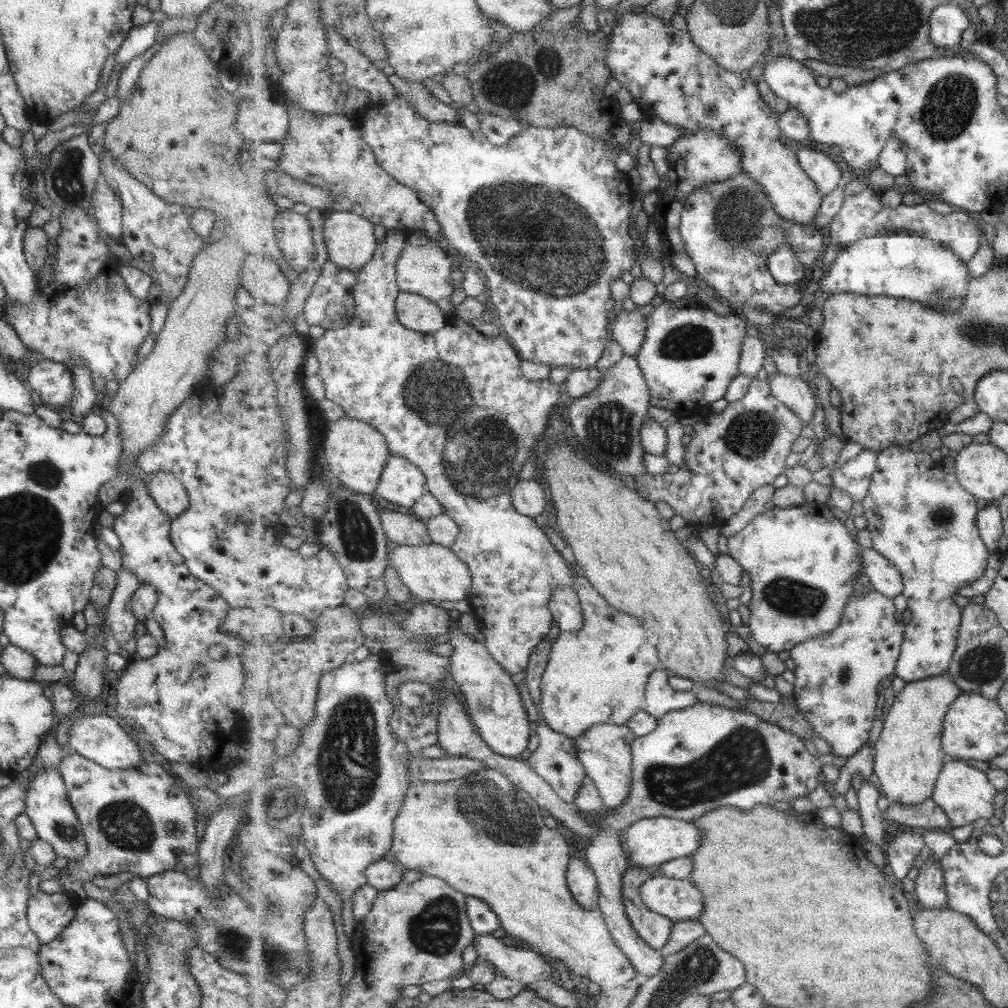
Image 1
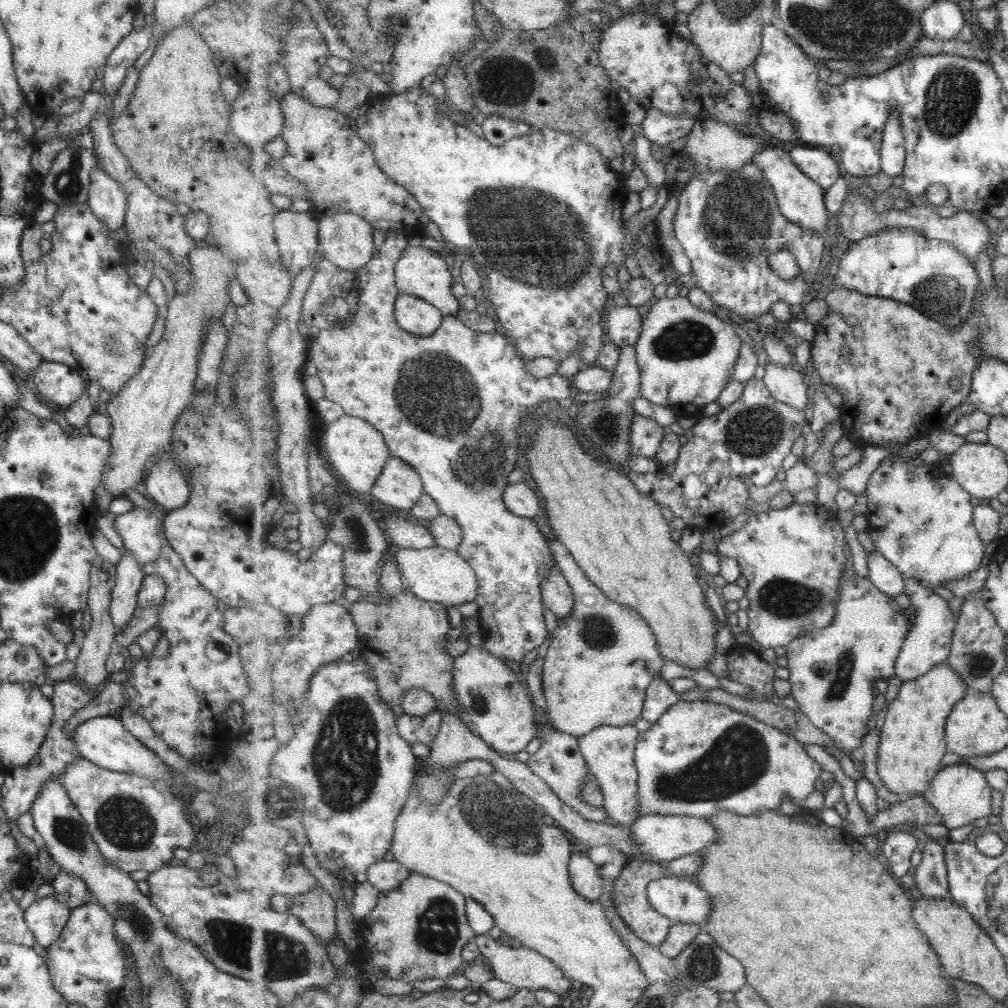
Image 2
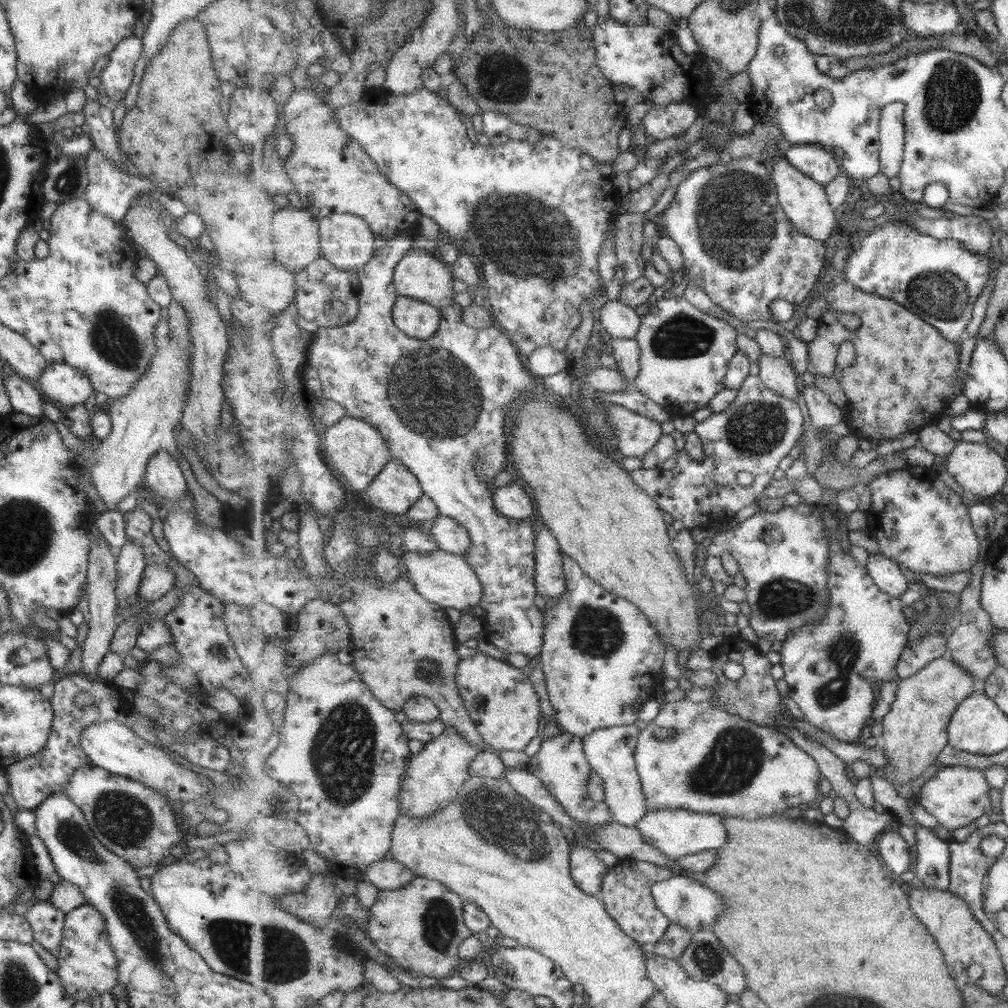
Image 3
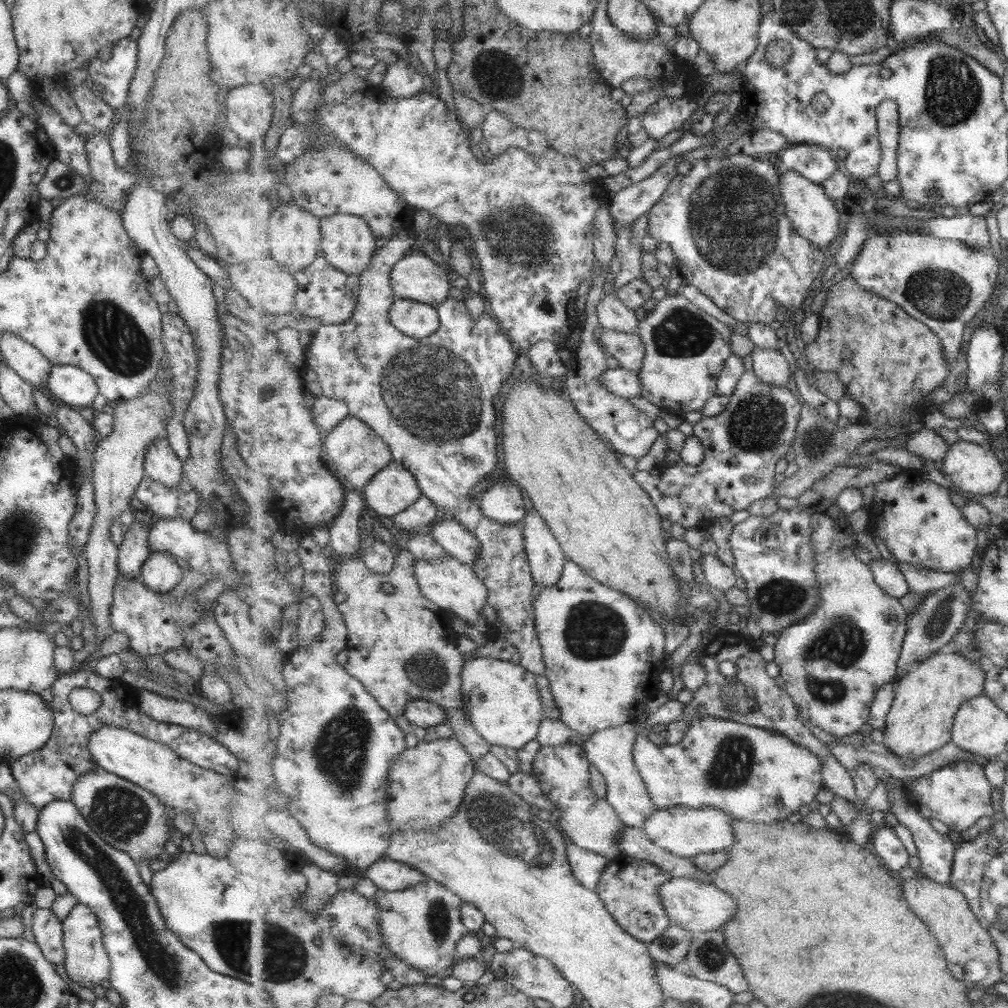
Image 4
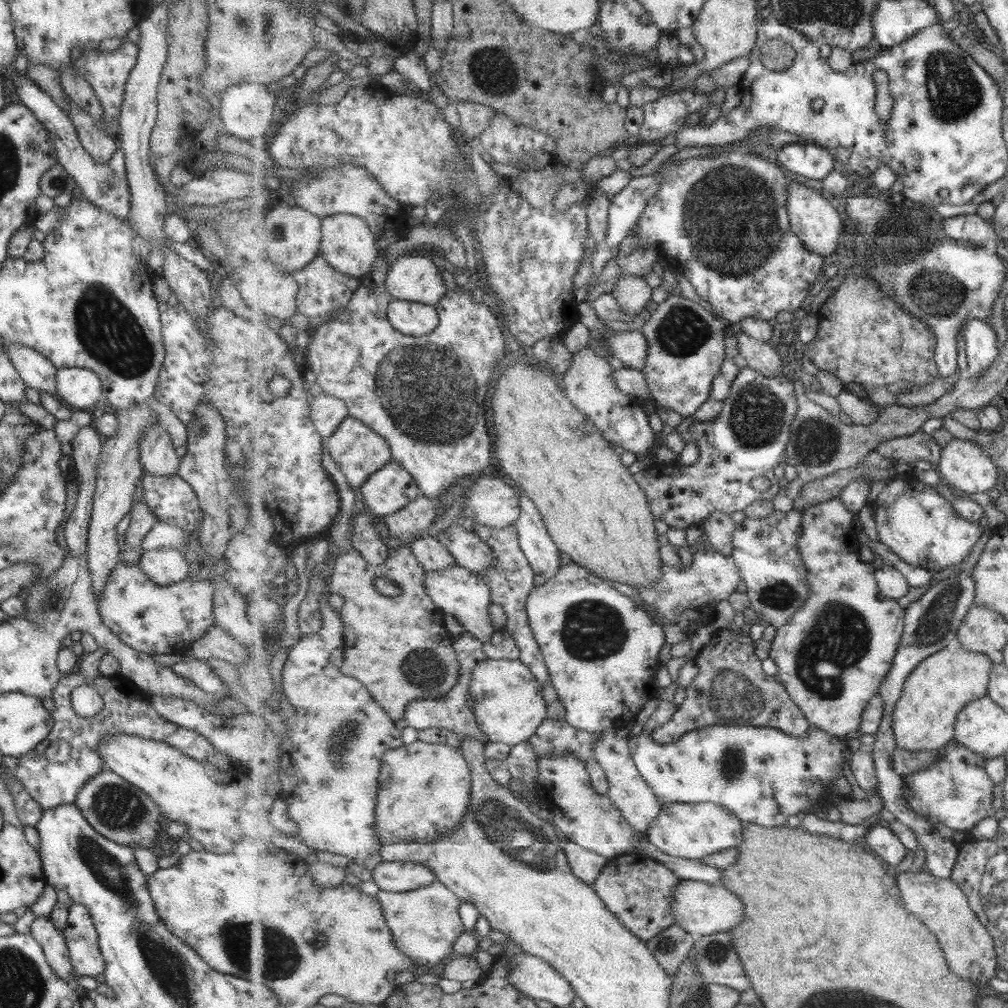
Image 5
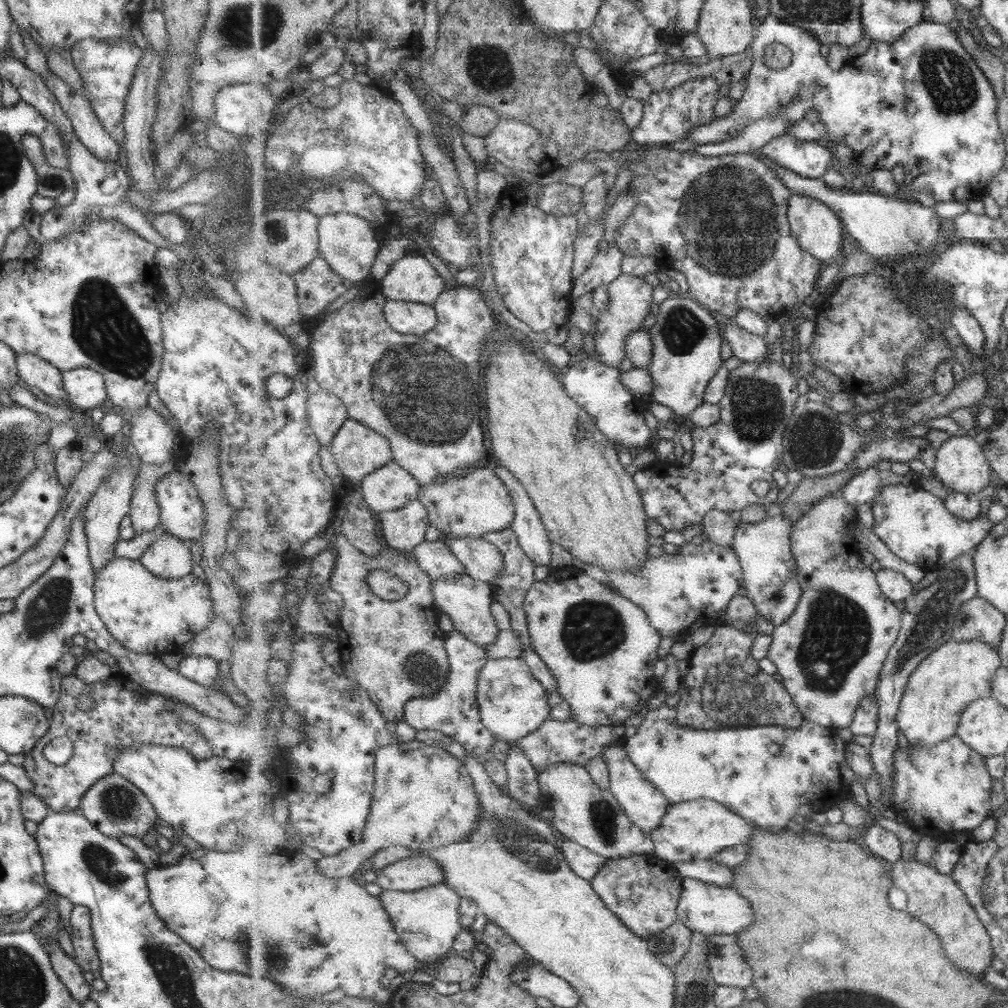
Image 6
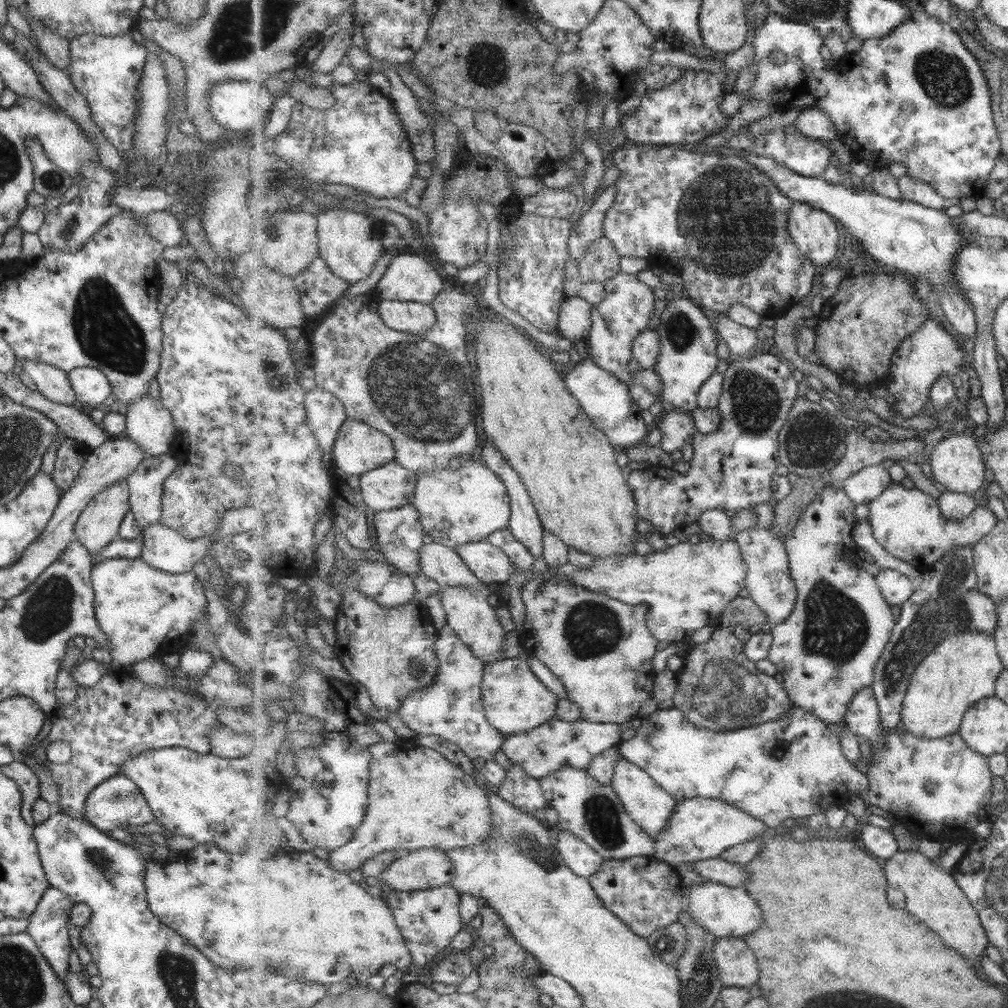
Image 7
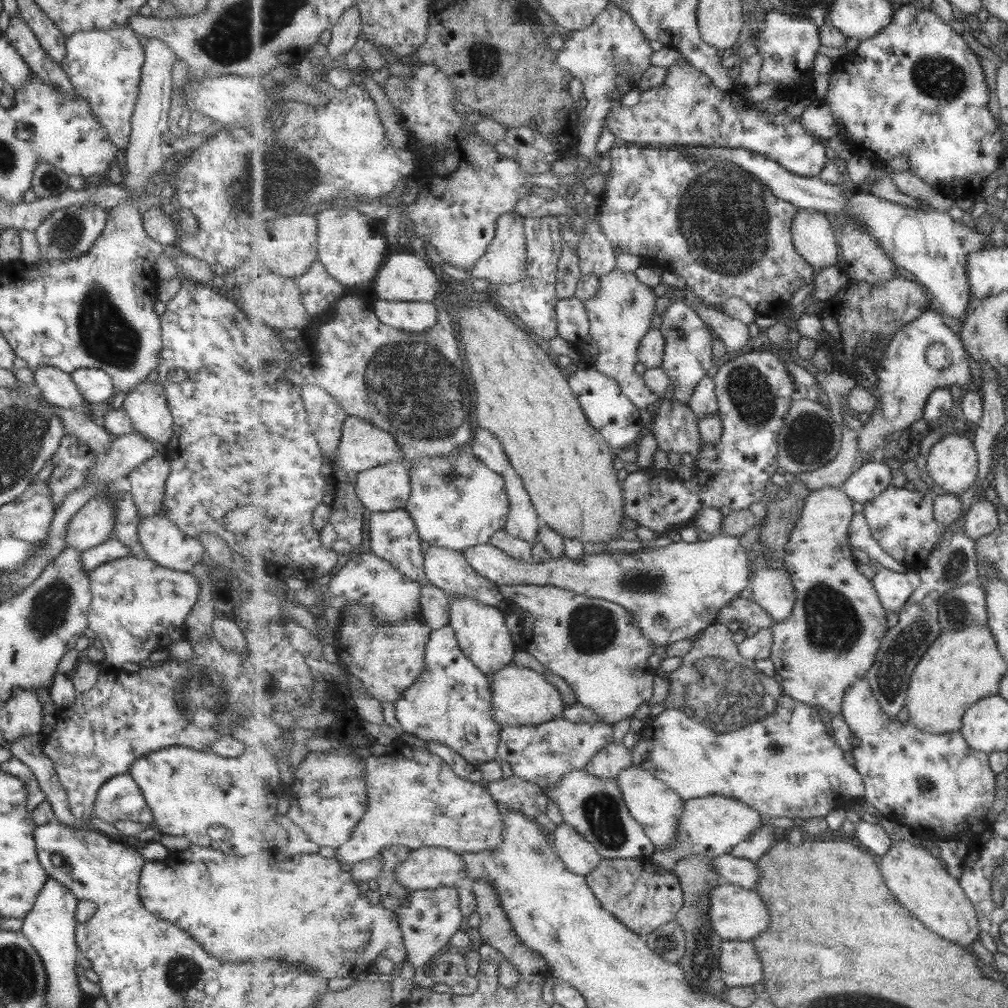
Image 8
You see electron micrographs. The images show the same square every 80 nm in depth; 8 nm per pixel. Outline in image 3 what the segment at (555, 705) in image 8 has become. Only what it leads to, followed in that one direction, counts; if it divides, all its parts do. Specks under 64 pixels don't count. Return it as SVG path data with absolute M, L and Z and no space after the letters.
M479 651L475 656L462 659L458 666L458 687L470 717L478 731L491 749L525 751L530 742L539 734L542 715L540 698L527 670L515 668L493 656L487 656Z

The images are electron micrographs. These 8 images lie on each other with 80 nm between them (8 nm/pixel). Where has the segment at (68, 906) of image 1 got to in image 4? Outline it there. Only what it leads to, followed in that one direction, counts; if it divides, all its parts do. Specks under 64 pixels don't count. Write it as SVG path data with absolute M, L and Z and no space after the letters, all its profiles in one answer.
M38 909L31 917L33 943L40 948L44 959L51 964L62 964L64 947L62 942L62 928L51 909Z

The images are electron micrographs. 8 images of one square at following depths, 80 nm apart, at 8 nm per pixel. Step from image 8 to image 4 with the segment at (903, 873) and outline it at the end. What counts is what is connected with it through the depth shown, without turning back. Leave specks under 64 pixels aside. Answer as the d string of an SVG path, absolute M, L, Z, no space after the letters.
M919 873L913 878L903 880L903 888L906 899L910 903L910 909L922 917L923 922L930 926L930 930L938 939L954 977L963 981L963 974L965 974L963 966L969 960L980 960L986 965L988 973L978 985L985 990L992 991L993 986L997 985L1001 976L1004 975L1000 952L990 932L971 910L966 894L949 884L939 884Z

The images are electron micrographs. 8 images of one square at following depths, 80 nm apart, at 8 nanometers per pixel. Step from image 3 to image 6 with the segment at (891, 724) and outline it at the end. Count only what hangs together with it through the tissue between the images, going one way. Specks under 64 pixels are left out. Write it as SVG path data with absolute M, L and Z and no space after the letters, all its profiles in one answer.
M957 641L940 646L911 675L905 689L897 722L901 734L913 747L935 746L958 732L963 711L970 702L992 696L992 684L1002 658L997 648L978 641Z

